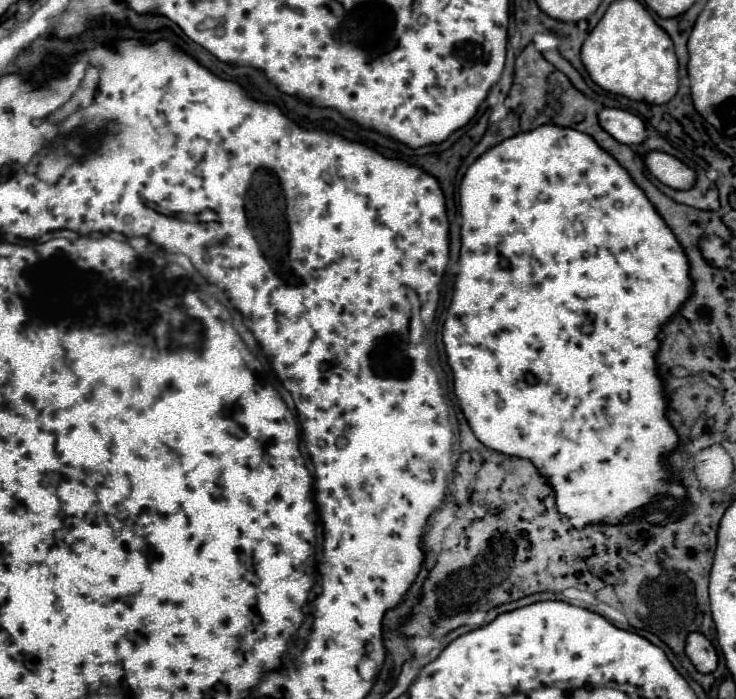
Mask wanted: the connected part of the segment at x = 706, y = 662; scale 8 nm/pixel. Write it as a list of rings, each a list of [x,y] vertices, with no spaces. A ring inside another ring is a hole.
[[[689,634],[685,642],[685,654],[693,662],[693,666],[707,674],[717,668],[717,652],[713,644],[703,634]]]

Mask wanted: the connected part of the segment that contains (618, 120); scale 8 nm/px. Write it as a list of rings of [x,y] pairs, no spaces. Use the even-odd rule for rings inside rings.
[[[603,108],[599,112],[599,124],[617,142],[627,144],[627,146],[637,146],[647,138],[647,130],[645,130],[643,120],[627,110]]]

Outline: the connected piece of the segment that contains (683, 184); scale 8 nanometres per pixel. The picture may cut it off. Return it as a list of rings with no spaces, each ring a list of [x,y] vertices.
[[[647,152],[643,156],[643,162],[659,182],[671,188],[687,190],[687,186],[695,182],[695,172],[665,152]]]

